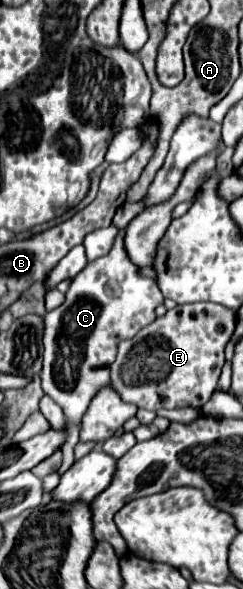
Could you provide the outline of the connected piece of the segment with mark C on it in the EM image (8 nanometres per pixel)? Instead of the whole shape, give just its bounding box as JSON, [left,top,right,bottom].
[42,231,164,427]

